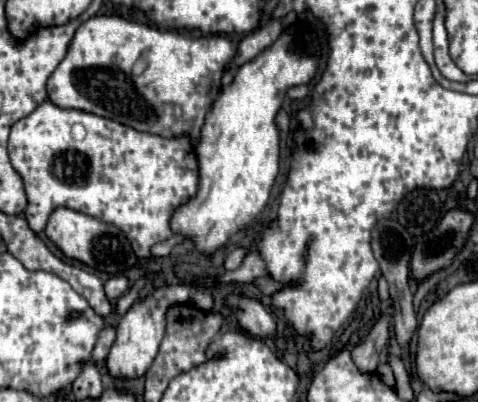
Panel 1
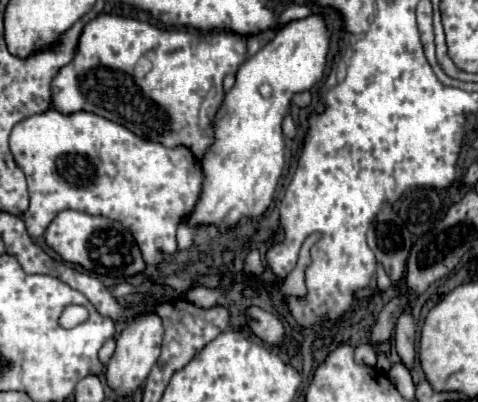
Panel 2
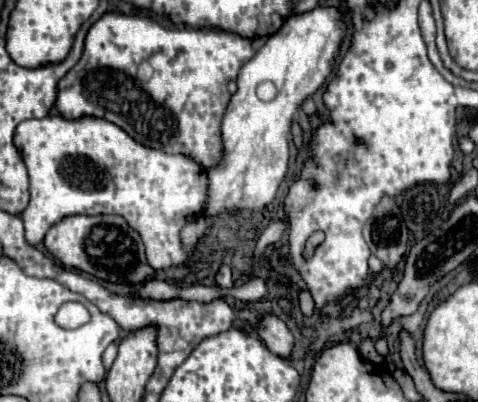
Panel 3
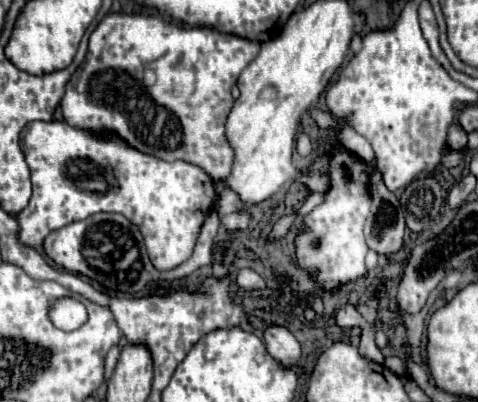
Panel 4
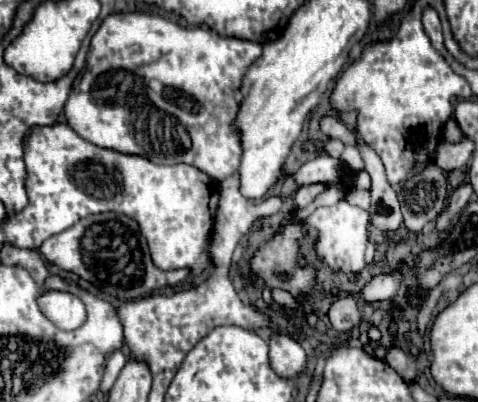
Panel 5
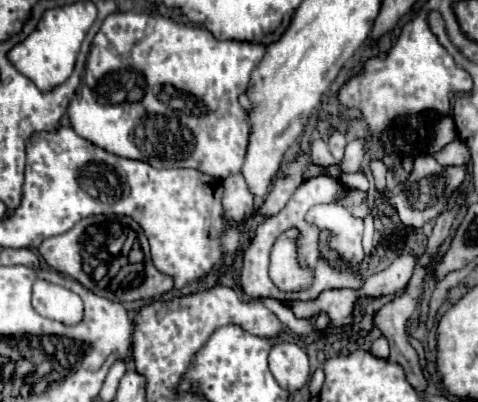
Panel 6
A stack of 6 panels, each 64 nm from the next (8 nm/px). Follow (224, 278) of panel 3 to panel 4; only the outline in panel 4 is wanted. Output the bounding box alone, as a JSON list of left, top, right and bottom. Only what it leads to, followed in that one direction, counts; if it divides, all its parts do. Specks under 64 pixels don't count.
[44,210,229,294]

